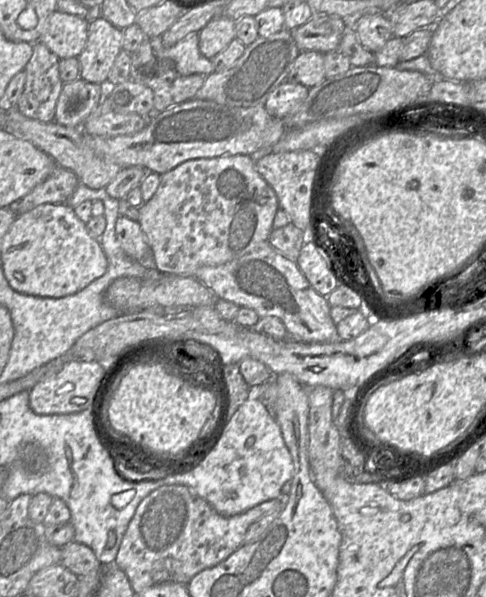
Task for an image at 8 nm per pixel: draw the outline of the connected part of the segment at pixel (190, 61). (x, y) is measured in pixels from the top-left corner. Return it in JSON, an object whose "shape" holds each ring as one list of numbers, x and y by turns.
{"shape":[[198,32,188,34,170,48,164,47,161,37,148,40,157,56,174,62,176,71,180,75,200,74,206,77,214,72,212,60,200,53]]}

